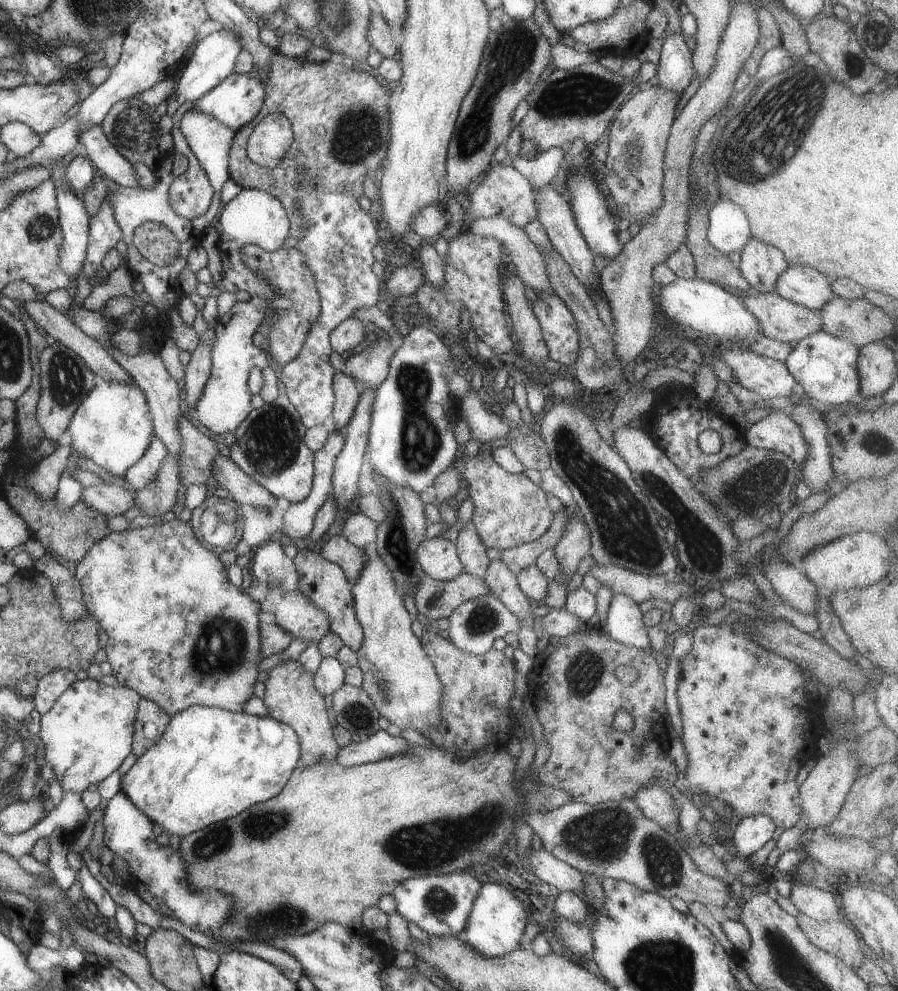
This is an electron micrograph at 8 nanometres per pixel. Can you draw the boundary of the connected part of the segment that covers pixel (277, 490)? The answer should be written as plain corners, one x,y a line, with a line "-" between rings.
280,394
276,400
266,402
246,416
233,433
236,442
225,453
276,499
286,498
290,503
300,503
312,490
315,470
315,453
304,441
306,430
288,396

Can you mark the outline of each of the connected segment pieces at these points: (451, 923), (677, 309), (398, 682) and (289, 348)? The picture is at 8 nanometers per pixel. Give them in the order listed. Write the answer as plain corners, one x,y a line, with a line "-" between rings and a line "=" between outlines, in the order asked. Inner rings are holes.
454,872
446,875
427,875
408,878
396,884
392,896
396,901
396,912
406,920
413,922
429,936
457,936
466,928
470,910
483,884
480,884
470,872
=
677,277
674,282
662,287
662,294
659,297
662,310
669,319
686,327
690,326
691,330
731,340
735,345
750,335
762,332
758,318
742,304
741,298
716,283
704,281
698,277
690,279
=
374,552
368,556
360,578
352,585
355,612
358,622
363,629
364,642
358,650
359,668
363,673
364,692
368,692
370,700
375,704
378,714
385,717
390,724
395,725
401,731
411,729
426,737
426,732
438,728
440,724
440,706
442,706
442,684
432,664
432,660
426,656
422,649
421,641
412,631
413,623
410,614
406,610
403,598
396,592
396,582
392,578
392,572
384,564
384,560
=
247,245
240,248
242,262
246,268
256,272
256,276
268,280
268,284
274,288
277,296
282,296
292,301
290,308
277,310
273,315
278,315
278,319
270,328
270,334
266,336
266,349
278,368
282,368
292,358
296,358
308,338
308,332
316,318
320,316
321,299
316,288
316,280
312,270
306,266
306,260
302,252
296,248
281,247
276,251
266,251
257,245

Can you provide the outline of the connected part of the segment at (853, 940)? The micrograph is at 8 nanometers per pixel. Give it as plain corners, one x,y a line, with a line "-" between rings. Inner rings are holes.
802,912
796,920
800,930
816,948
840,958
852,970
856,971
864,964
866,957
860,948
858,935
847,921
816,921

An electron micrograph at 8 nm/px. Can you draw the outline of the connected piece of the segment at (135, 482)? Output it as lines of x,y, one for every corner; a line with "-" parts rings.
152,434
152,444
150,444
148,452
126,472
125,481
130,483
129,486
134,492
146,488
150,482
154,482
164,458
167,458
168,455
169,452
164,442

